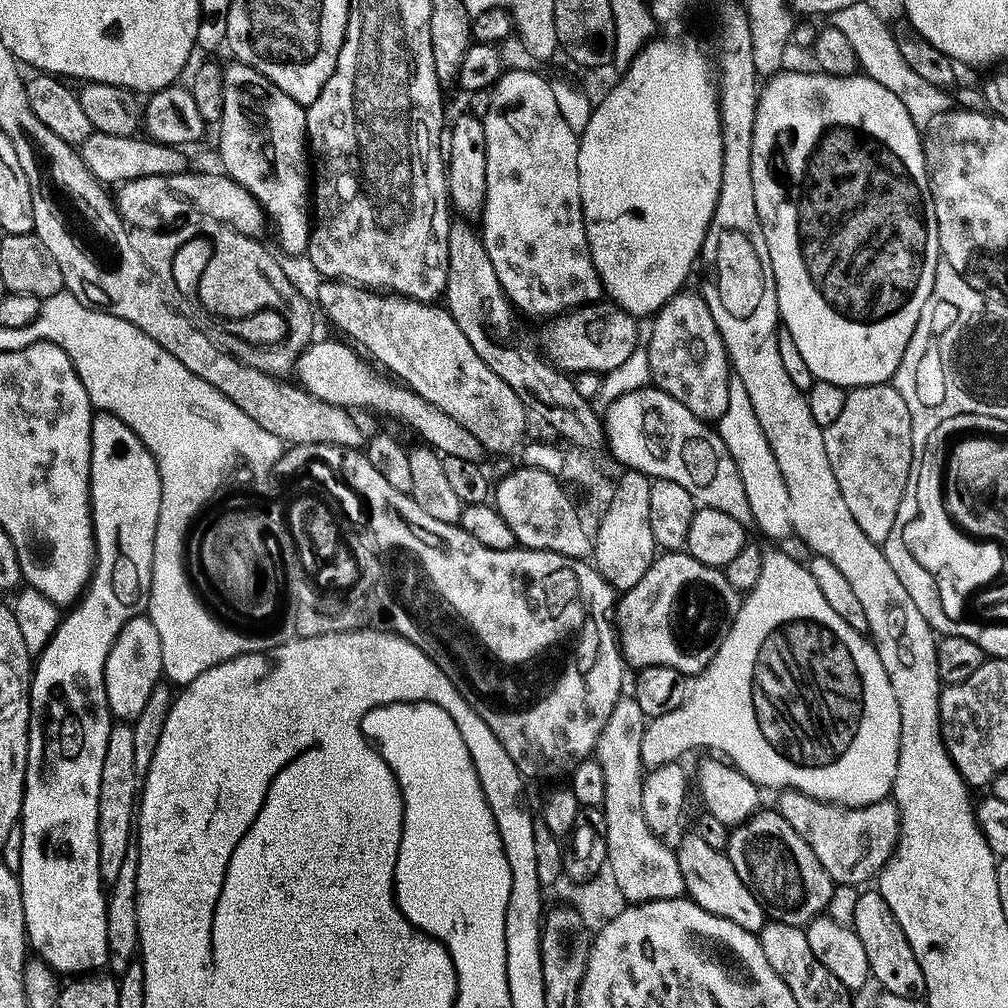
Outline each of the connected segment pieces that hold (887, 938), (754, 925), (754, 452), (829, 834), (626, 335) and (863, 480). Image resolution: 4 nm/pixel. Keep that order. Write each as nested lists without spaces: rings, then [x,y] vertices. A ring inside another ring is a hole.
[[[878,890],[864,892],[856,900],[852,908],[850,926],[858,934],[858,942],[866,950],[868,971],[873,981],[877,980],[883,991],[898,994],[898,998],[914,998],[924,1000],[926,978],[922,978],[922,966],[918,958],[914,958],[914,950],[910,950],[910,942],[906,942],[906,934],[902,934],[902,926],[898,926],[898,918],[894,918],[894,910],[886,906],[886,898]]]
[[[688,834],[680,840],[680,845],[675,845],[674,851],[678,860],[678,870],[682,870],[682,882],[687,899],[693,900],[702,910],[710,910],[710,914],[718,914],[718,918],[726,918],[747,932],[759,934],[766,923],[764,908],[750,894],[746,882],[738,878],[738,870],[730,862],[727,851],[719,852],[714,846],[702,842],[695,834]]]
[[[735,378],[730,382],[730,399],[726,402],[726,414],[722,414],[718,421],[718,431],[722,442],[726,442],[726,450],[730,450],[730,458],[734,458],[734,466],[741,475],[742,486],[746,488],[746,502],[750,502],[752,524],[760,527],[761,534],[769,536],[773,542],[793,535],[790,500],[786,494],[782,470],[778,470],[778,462],[770,450],[770,442],[766,434],[762,434],[762,426],[758,422],[758,414],[754,414],[750,394],[746,394],[746,386],[742,386],[742,382]]]
[[[784,790],[779,793],[775,807],[798,830],[802,842],[814,850],[814,858],[822,862],[822,870],[830,874],[830,878],[837,885],[840,884],[864,884],[868,879],[875,877],[883,868],[884,863],[892,856],[896,849],[896,840],[900,837],[900,815],[896,809],[895,800],[879,800],[873,804],[867,804],[861,808],[843,808],[840,804],[827,804],[825,800],[815,800],[801,792]]]
[[[593,302],[553,316],[544,328],[543,351],[547,359],[563,372],[594,371],[601,374],[618,370],[640,344],[637,317],[611,302]],[[548,351],[548,352],[547,352]]]
[[[891,383],[851,389],[846,398],[846,406],[842,406],[842,414],[838,414],[838,419],[824,429],[824,441],[826,458],[830,458],[830,470],[834,470],[838,490],[842,490],[842,498],[846,501],[854,522],[858,522],[862,534],[866,534],[870,542],[883,546],[886,538],[890,538],[890,530],[894,530],[894,518],[898,518],[898,502],[901,501],[906,482],[910,478],[912,422],[906,398],[902,398],[902,394],[898,394]]]

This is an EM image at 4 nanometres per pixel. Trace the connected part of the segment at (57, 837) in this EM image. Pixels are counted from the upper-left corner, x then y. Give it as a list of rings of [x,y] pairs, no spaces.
[[[97,411],[92,418],[92,449],[90,450],[90,502],[92,503],[92,542],[94,545],[94,563],[92,574],[86,591],[75,604],[61,615],[54,634],[46,642],[46,646],[35,657],[34,667],[28,685],[28,761],[26,762],[26,786],[24,801],[20,811],[18,837],[20,836],[20,864],[18,875],[22,886],[22,907],[26,909],[26,934],[28,947],[53,972],[63,974],[92,974],[109,963],[108,923],[106,922],[106,888],[100,879],[98,870],[98,786],[102,782],[102,758],[106,758],[106,738],[110,738],[110,730],[114,723],[112,711],[108,708],[106,698],[106,658],[110,654],[110,646],[118,638],[122,626],[130,622],[130,618],[141,615],[145,607],[148,591],[152,589],[152,563],[154,562],[154,530],[158,530],[158,506],[162,506],[162,482],[158,474],[158,466],[150,454],[150,450],[122,422],[110,412]]]

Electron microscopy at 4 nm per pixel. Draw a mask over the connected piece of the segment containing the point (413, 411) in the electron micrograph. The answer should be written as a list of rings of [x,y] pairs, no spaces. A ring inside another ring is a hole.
[[[316,338],[309,343],[296,360],[294,369],[295,379],[301,388],[314,398],[322,402],[330,402],[339,408],[349,410],[369,408],[372,412],[393,416],[394,419],[401,420],[402,423],[413,428],[424,439],[421,441],[427,447],[439,452],[441,457],[453,456],[479,461],[485,455],[482,442],[478,442],[478,438],[474,438],[474,434],[470,434],[470,430],[466,430],[462,422],[454,422],[450,414],[438,410],[438,406],[426,402],[426,398],[422,398],[411,388],[389,378],[383,371],[377,370],[351,343],[340,340]]]

